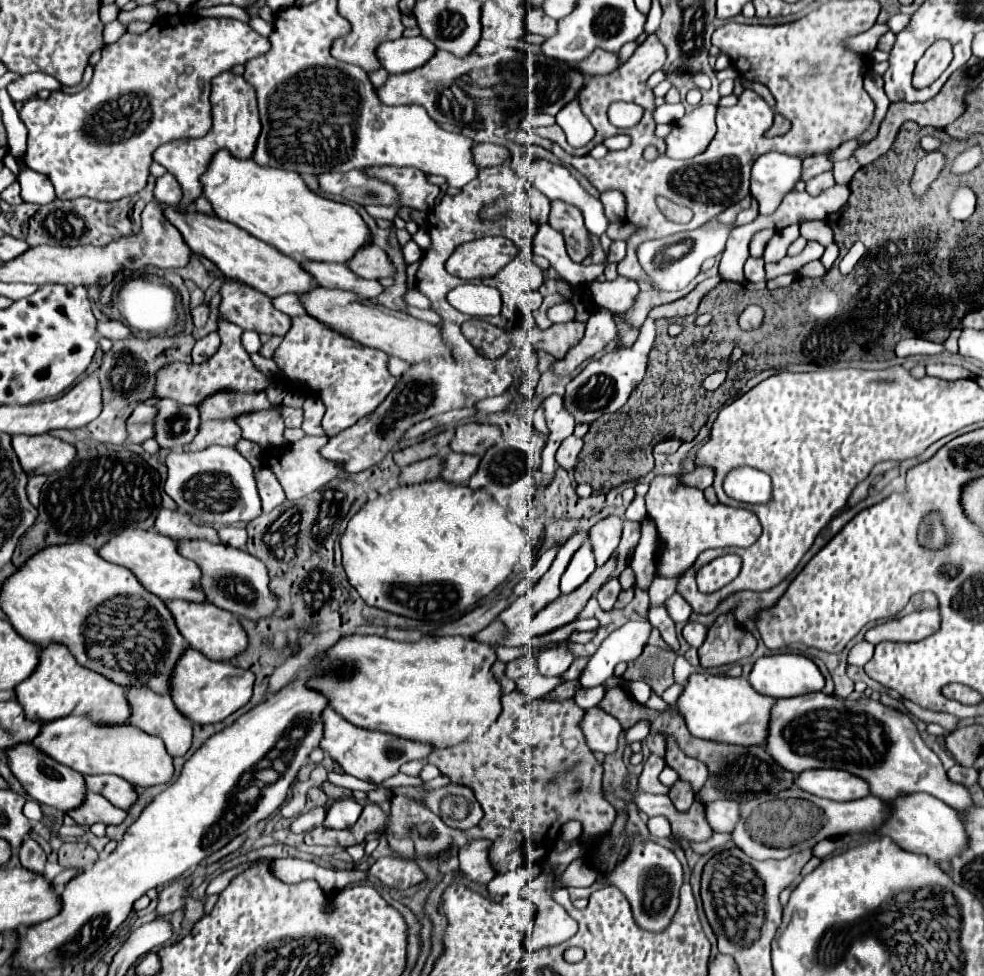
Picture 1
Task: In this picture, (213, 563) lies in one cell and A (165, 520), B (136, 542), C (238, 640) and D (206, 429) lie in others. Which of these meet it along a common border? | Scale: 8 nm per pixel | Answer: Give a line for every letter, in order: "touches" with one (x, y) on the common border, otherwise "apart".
A: touches (199, 539)
B: touches (197, 566)
C: touches (223, 608)
D: apart

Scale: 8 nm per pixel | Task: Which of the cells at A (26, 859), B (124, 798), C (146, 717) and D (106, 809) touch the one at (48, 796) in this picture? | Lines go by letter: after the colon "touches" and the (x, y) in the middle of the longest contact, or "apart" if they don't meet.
A: apart
B: touches (85, 783)
C: apart
D: touches (81, 805)

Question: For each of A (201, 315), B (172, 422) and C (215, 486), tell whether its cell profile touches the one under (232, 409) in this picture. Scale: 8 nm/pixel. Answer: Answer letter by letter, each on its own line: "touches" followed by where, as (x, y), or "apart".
A: apart
B: touches (198, 413)
C: apart

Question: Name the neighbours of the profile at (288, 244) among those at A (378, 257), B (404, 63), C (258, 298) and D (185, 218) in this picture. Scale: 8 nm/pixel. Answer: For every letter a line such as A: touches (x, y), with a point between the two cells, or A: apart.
A: touches (358, 250)
B: apart
C: apart
D: touches (258, 238)

